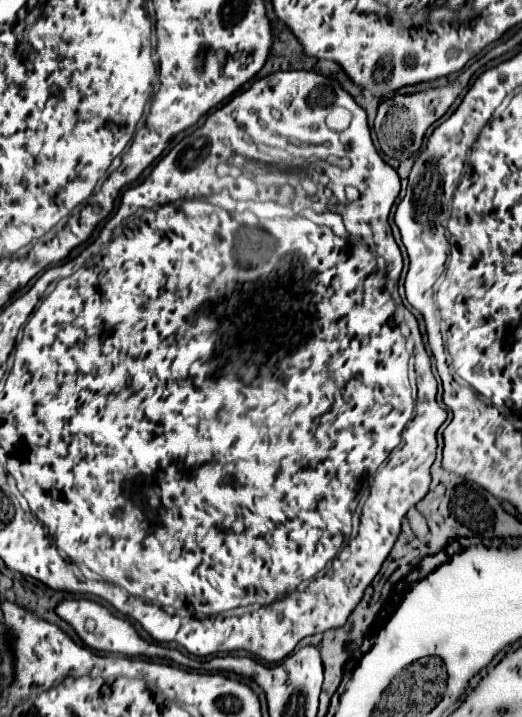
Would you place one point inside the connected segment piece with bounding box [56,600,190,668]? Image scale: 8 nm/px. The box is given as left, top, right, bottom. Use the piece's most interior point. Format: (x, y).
(101, 630)

